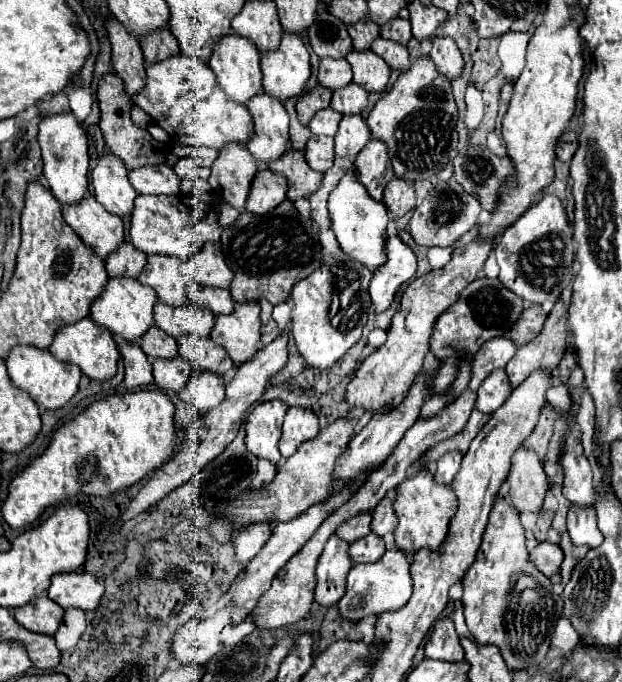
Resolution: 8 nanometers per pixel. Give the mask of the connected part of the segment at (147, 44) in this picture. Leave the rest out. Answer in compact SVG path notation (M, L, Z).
M169 29L155 31L155 33L147 35L147 39L141 39L141 49L143 49L143 55L145 55L145 63L159 63L159 61L165 61L165 59L173 57L173 53L167 47L169 39L173 39Z

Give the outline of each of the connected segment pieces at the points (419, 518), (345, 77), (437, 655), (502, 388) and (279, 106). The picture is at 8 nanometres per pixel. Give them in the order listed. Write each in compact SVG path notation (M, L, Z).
M423 469L397 487L393 505L399 521L395 527L395 547L403 549L403 553L409 555L409 561L413 561L413 555L419 549L439 549L439 545L445 541L447 525L455 513L457 501L449 485L437 485L433 481L433 473L429 469Z
M321 59L319 67L319 83L327 89L339 89L353 81L351 67L345 59Z
M449 617L439 619L433 625L433 631L429 633L427 643L425 643L425 655L429 659L439 659L439 661L463 661L465 659L463 647L459 643L453 621Z
M495 369L481 383L481 387L477 391L475 409L491 415L495 409L499 409L499 405L503 405L507 401L507 397L509 397L511 391L513 389L511 389L511 385L507 385L507 373L505 373L505 369Z
M265 93L253 97L249 103L249 111L253 115L255 137L247 143L249 153L261 165L269 165L271 161L283 157L289 145L289 117L283 103L267 97Z

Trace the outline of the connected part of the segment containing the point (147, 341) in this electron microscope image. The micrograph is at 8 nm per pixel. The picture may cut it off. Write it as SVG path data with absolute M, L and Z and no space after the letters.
M153 327L141 341L141 349L149 359L173 359L177 357L177 341L167 333Z

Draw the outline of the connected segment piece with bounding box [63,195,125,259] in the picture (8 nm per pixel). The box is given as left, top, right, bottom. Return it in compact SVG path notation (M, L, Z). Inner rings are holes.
M85 197L79 205L63 205L65 223L101 259L107 259L123 241L123 221L103 209L95 197Z

